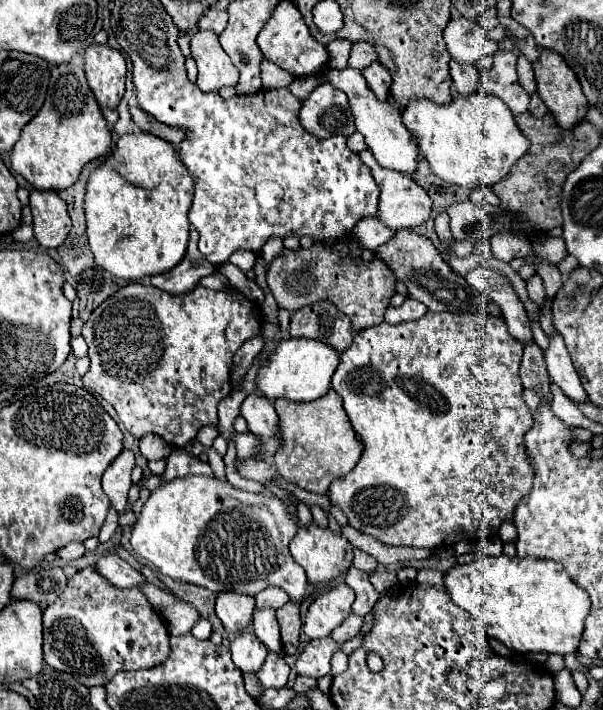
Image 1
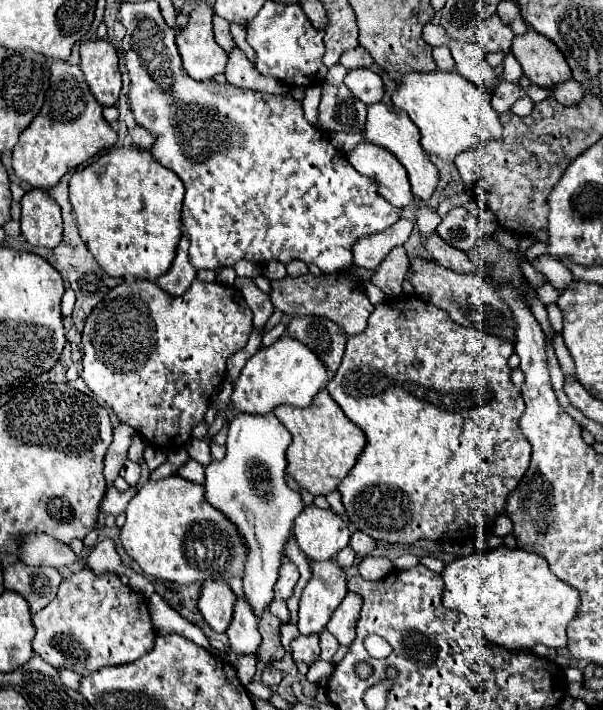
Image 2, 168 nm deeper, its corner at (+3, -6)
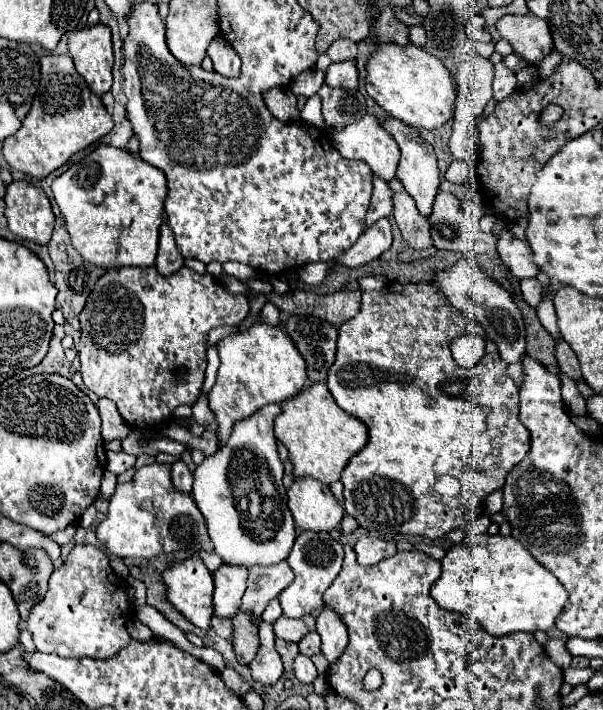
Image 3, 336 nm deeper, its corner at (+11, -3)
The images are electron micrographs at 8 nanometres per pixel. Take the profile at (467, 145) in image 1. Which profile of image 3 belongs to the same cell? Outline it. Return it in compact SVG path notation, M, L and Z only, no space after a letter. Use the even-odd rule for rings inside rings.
M378 43L368 57L366 73L368 95L392 117L404 121L406 125L432 131L442 127L454 113L454 101L458 95L456 81L436 57L414 43Z

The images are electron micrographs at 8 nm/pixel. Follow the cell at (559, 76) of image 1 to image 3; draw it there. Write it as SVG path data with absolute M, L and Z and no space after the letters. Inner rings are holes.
M504 15L496 21L496 29L530 65L538 65L554 47L548 23L536 15Z

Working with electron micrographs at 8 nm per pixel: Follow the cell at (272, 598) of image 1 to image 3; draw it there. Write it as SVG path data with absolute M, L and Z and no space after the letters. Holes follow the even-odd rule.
M272 599L272 601L268 603L268 607L264 609L264 617L262 617L262 621L266 621L266 623L274 623L280 615L282 615L282 607L280 607L278 599Z

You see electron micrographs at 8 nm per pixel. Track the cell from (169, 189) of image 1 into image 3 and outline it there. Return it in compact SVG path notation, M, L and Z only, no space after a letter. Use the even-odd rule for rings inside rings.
M100 145L56 177L52 191L72 245L84 261L102 269L154 265L164 197L168 193L166 177L160 169L154 169L126 149Z

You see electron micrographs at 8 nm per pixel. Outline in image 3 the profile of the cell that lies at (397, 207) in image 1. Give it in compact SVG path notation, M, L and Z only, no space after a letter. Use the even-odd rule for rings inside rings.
M366 113L360 121L350 123L346 129L336 131L332 129L332 145L340 151L342 157L346 159L360 159L366 161L370 165L370 169L380 175L384 181L390 181L396 175L398 169L398 159L400 159L400 151L398 145L394 141L394 137L388 137L388 131L382 127L380 119L372 113Z

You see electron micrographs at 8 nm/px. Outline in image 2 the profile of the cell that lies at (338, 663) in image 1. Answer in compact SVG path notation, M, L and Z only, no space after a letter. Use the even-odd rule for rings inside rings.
M318 660L318 662L314 662L314 664L308 668L306 678L308 678L308 682L318 682L322 676L330 676L332 670L334 670L334 664L332 664L332 662L322 662L322 660Z

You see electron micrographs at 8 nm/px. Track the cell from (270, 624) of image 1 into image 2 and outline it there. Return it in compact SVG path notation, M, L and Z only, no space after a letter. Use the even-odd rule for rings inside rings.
M272 412L268 416L236 414L228 426L226 458L205 468L206 500L224 512L246 540L248 562L242 582L246 600L256 618L260 618L274 600L274 584L280 558L284 556L284 542L292 534L296 516L304 510L300 494L292 492L284 480L286 448L290 442L290 432Z

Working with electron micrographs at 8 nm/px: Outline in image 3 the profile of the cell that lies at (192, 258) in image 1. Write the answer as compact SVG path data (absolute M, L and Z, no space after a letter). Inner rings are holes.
M164 221L160 225L160 237L158 237L158 255L156 255L156 269L162 275L176 273L184 265L184 257L180 257L180 251L176 249L172 229L168 229L168 223Z

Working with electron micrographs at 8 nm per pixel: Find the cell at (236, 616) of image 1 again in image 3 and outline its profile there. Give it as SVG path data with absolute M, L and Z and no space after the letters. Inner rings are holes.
M190 557L184 561L174 561L168 565L168 569L162 573L162 581L164 587L168 589L166 597L168 601L174 605L174 609L178 609L192 625L200 627L200 629L208 629L210 627L210 617L212 617L212 591L214 591L214 583L212 583L212 573L208 571L208 567L202 563L200 557Z

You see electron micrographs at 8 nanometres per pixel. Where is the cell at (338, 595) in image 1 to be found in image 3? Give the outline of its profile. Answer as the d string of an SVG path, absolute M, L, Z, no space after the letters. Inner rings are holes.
M300 531L294 541L294 547L286 559L294 571L294 581L278 597L284 615L286 617L302 617L306 613L314 613L316 609L320 609L324 605L322 595L332 585L332 581L338 577L342 559L344 559L342 543L338 539L332 539L330 533Z

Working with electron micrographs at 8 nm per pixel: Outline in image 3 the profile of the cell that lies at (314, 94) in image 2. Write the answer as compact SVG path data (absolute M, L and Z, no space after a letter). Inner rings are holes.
M312 95L312 97L306 101L300 117L302 117L302 121L308 123L308 125L314 125L314 127L318 127L318 129L324 129L324 119L322 119L322 113L320 113L320 105L322 105L320 97L318 97L318 95Z

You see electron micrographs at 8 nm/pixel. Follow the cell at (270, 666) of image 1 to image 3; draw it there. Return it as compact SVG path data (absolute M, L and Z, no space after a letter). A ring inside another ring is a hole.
M261 621L258 625L258 639L260 639L260 647L256 651L256 657L248 665L252 679L262 685L274 685L284 669L280 655L275 649L276 635L273 624Z

